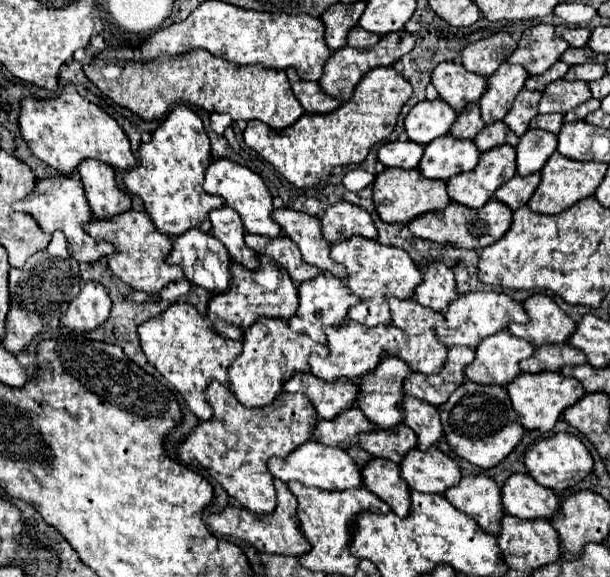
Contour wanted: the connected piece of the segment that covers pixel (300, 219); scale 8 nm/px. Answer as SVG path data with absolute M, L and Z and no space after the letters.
M279 208L273 212L273 220L299 246L305 262L317 266L321 272L331 272L339 280L347 280L345 266L341 266L329 258L331 246L321 234L319 218L289 210L289 208Z

